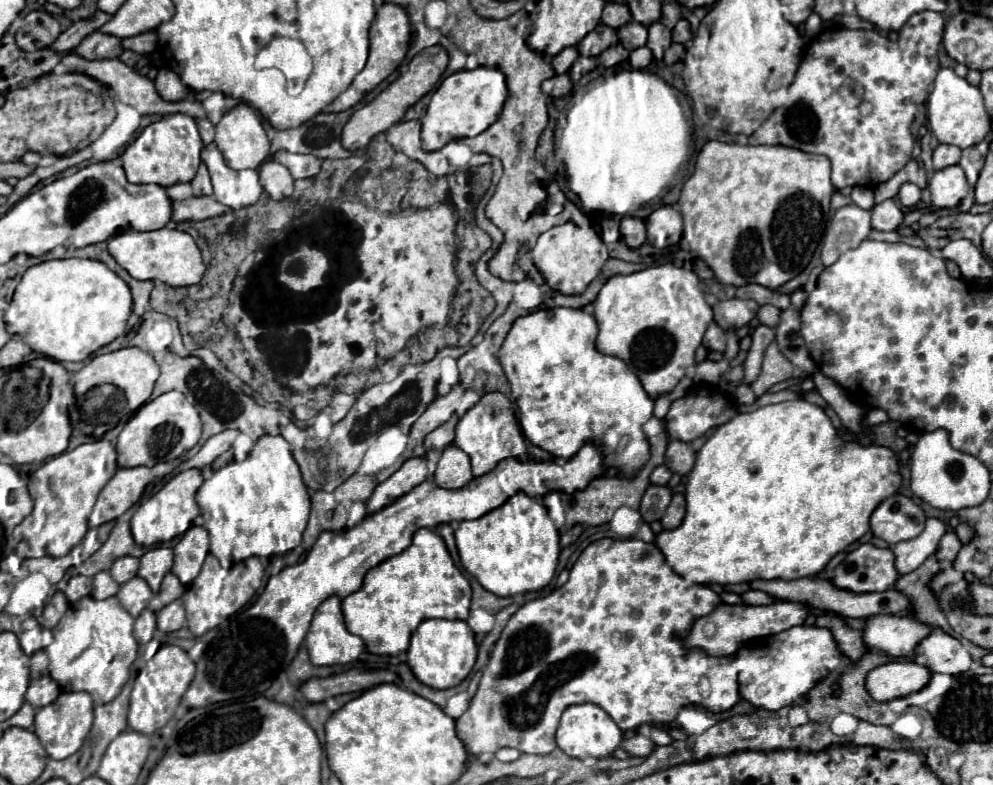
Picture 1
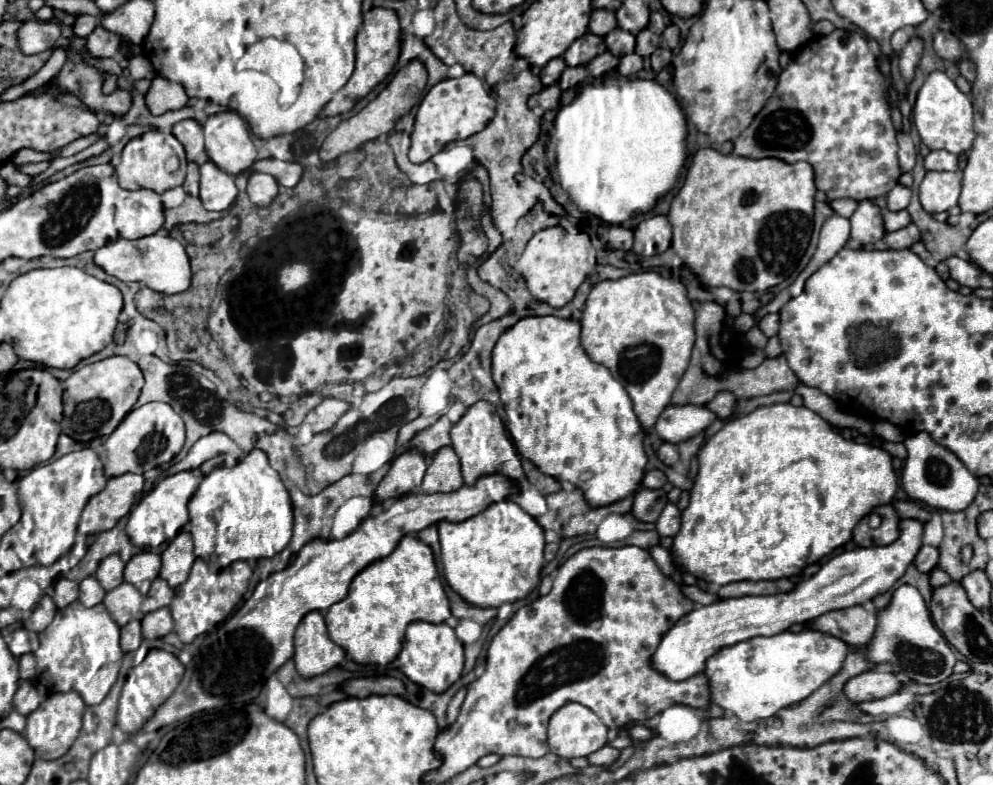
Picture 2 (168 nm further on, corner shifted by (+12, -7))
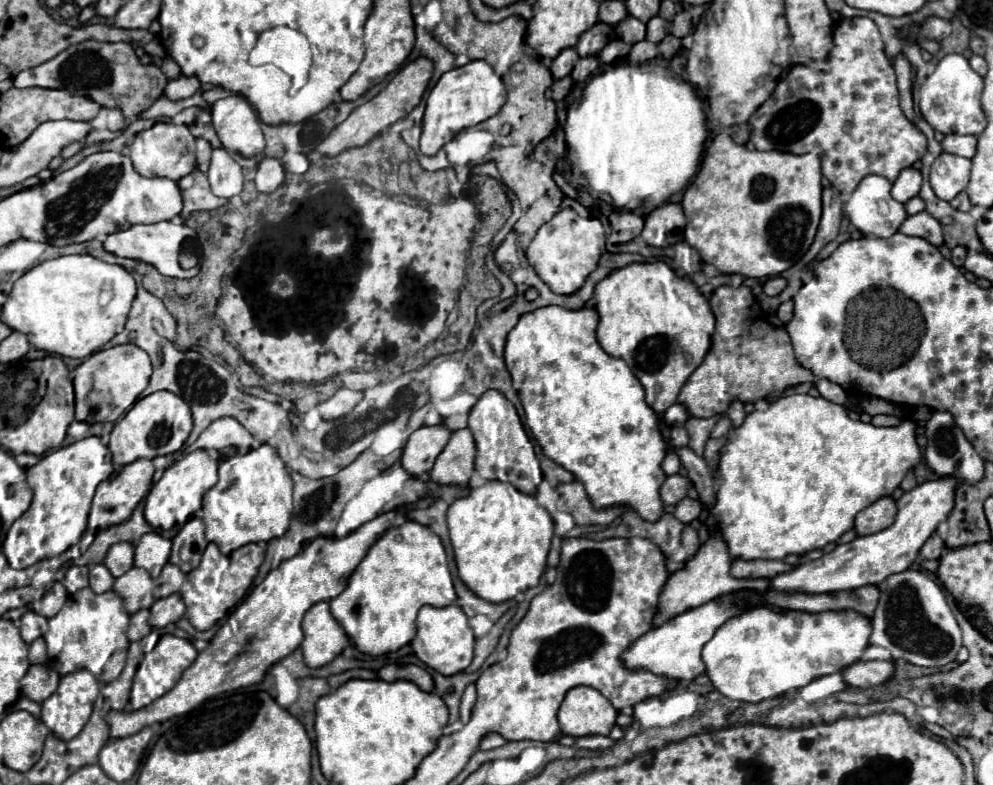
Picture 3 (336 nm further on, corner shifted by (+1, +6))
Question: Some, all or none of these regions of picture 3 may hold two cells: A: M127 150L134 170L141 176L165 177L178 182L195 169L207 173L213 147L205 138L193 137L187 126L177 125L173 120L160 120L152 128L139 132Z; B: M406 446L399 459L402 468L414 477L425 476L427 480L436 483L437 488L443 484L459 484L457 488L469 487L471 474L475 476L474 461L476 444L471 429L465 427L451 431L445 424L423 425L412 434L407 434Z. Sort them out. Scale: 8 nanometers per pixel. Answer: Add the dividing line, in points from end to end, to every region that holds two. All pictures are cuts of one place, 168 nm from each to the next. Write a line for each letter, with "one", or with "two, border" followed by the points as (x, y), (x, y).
A: two, border (196, 138), (195, 153), (196, 168)
B: two, border (452, 431), (436, 456), (432, 467), (426, 474)

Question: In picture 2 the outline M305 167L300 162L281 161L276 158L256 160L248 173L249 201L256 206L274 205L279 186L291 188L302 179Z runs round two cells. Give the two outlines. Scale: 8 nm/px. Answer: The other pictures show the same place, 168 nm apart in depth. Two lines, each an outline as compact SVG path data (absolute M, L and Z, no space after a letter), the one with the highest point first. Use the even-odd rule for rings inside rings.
M264 158L256 160L252 164L250 172L257 171L272 175L279 183L279 186L291 188L294 187L302 179L305 167L300 162L281 161L276 158Z
M253 171L248 173L248 192L245 192L249 201L256 206L271 206L274 205L278 196L279 183L272 175Z

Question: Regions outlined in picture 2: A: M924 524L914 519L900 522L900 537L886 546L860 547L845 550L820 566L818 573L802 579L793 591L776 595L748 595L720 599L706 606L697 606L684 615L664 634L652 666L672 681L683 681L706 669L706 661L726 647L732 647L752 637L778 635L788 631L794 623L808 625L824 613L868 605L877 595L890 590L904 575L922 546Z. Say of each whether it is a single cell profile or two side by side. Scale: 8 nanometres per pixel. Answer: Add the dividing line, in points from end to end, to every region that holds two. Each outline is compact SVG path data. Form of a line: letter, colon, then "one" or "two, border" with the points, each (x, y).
A: one

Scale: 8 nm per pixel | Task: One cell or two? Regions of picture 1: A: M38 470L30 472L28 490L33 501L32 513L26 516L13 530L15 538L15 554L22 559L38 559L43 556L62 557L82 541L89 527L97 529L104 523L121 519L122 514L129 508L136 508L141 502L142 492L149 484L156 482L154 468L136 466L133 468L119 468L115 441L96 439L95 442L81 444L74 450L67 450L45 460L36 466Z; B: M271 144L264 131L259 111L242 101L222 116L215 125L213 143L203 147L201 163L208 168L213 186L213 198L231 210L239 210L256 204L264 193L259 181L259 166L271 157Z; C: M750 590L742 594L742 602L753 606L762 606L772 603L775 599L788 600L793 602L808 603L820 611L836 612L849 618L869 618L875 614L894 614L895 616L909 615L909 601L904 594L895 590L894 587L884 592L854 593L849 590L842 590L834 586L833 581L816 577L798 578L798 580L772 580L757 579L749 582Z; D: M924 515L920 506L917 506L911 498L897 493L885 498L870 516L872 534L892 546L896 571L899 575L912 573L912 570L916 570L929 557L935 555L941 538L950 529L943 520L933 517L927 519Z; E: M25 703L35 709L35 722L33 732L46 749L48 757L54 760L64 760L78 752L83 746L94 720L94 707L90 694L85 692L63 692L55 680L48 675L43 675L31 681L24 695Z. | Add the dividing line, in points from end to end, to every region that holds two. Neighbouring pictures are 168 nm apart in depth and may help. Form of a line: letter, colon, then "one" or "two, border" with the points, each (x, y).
A: two, border (118, 467), (97, 495), (87, 518), (89, 526)
B: two, border (213, 142), (225, 162), (234, 169), (255, 168), (257, 170)
C: two, border (750, 589), (760, 589), (775, 598)
D: two, border (927, 519), (917, 535), (898, 541), (892, 546)
E: two, border (61, 691), (54, 701), (35, 709)

